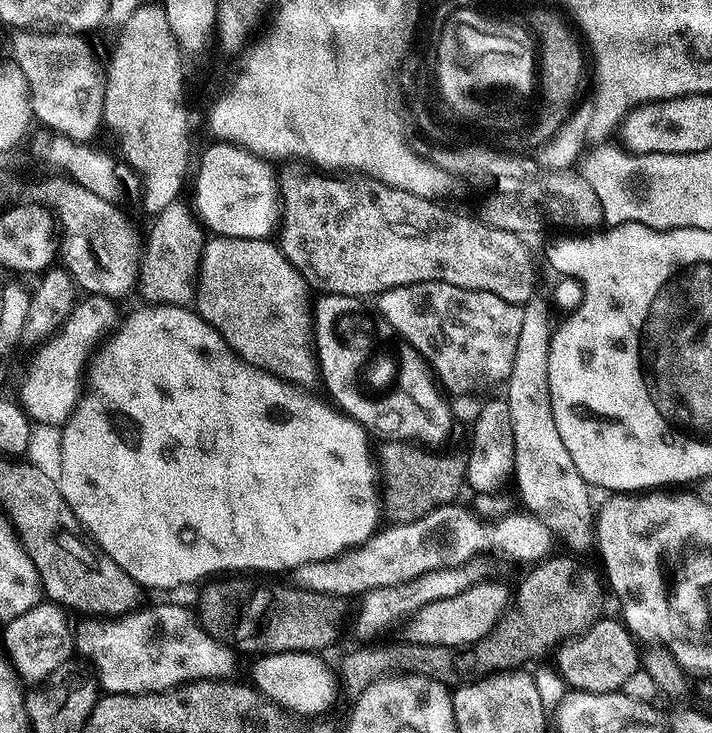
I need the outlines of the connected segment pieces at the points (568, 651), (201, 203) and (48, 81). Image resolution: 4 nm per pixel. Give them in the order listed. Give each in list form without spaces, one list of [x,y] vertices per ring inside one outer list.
[[[601,618],[593,622],[581,636],[564,641],[559,648],[555,649],[554,667],[569,689],[580,692],[618,692],[630,679],[630,674],[634,674],[642,666],[642,652],[641,649],[636,649],[636,645],[638,644],[632,633],[624,627],[619,619]]]
[[[212,142],[200,156],[200,169],[196,172],[196,202],[194,212],[209,233],[238,238],[258,238],[263,240],[277,231],[282,220],[282,205],[278,176],[269,161],[256,156],[235,144]]]
[[[20,30],[12,40],[11,59],[16,62],[26,77],[29,86],[30,105],[33,117],[39,120],[53,133],[65,135],[80,143],[91,141],[98,128],[103,125],[103,108],[105,98],[105,71],[102,60],[84,41],[83,35],[67,30]]]

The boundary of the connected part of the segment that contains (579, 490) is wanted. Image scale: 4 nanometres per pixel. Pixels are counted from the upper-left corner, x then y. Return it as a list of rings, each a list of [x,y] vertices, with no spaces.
[[[535,294],[531,297],[531,299],[528,300],[527,304],[523,305],[524,313],[522,314],[522,330],[518,334],[518,350],[516,353],[514,353],[514,366],[510,370],[510,374],[508,375],[508,379],[506,381],[506,387],[508,387],[508,393],[506,393],[506,399],[508,405],[510,406],[510,426],[514,430],[514,485],[516,484],[517,490],[520,491],[521,502],[524,503],[526,507],[528,507],[525,509],[527,509],[527,511],[531,513],[531,515],[537,516],[539,520],[542,521],[542,523],[544,523],[544,525],[546,525],[546,527],[548,527],[548,529],[552,531],[553,537],[560,539],[561,536],[561,538],[564,539],[565,542],[568,543],[569,546],[573,548],[573,549],[569,548],[573,553],[581,554],[580,552],[586,551],[587,548],[591,549],[594,544],[594,504],[592,508],[592,496],[591,496],[591,494],[593,495],[593,493],[590,491],[590,485],[587,484],[587,482],[584,481],[584,479],[582,478],[582,474],[578,474],[578,466],[574,466],[574,458],[570,458],[570,450],[566,450],[566,445],[562,443],[562,438],[558,434],[558,426],[554,426],[554,410],[552,409],[552,399],[550,398],[550,342],[552,341],[552,334],[554,331],[554,320],[552,324],[551,318],[548,317],[548,304],[550,308],[549,299],[547,297],[545,297],[544,299],[541,296],[542,295],[540,294]]]

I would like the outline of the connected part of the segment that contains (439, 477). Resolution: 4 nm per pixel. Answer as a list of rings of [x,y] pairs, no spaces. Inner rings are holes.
[[[389,440],[378,452],[378,480],[382,485],[382,512],[392,524],[414,522],[442,506],[453,503],[465,487],[468,462],[463,455],[439,456],[439,451],[412,442]]]

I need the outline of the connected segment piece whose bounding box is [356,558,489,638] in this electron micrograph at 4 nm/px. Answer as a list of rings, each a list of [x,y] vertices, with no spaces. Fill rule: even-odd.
[[[473,558],[464,564],[430,570],[426,574],[418,574],[418,578],[410,578],[410,582],[398,582],[394,586],[382,586],[374,589],[373,592],[363,593],[362,599],[359,601],[359,603],[361,602],[360,613],[356,616],[357,634],[360,636],[372,636],[368,638],[377,637],[374,635],[378,632],[382,632],[396,623],[399,625],[401,622],[407,621],[408,617],[413,616],[422,606],[430,606],[430,602],[438,602],[442,598],[454,598],[454,594],[462,594],[462,590],[474,587],[475,584],[480,583],[489,575],[487,566],[479,564],[479,562],[479,559]]]

